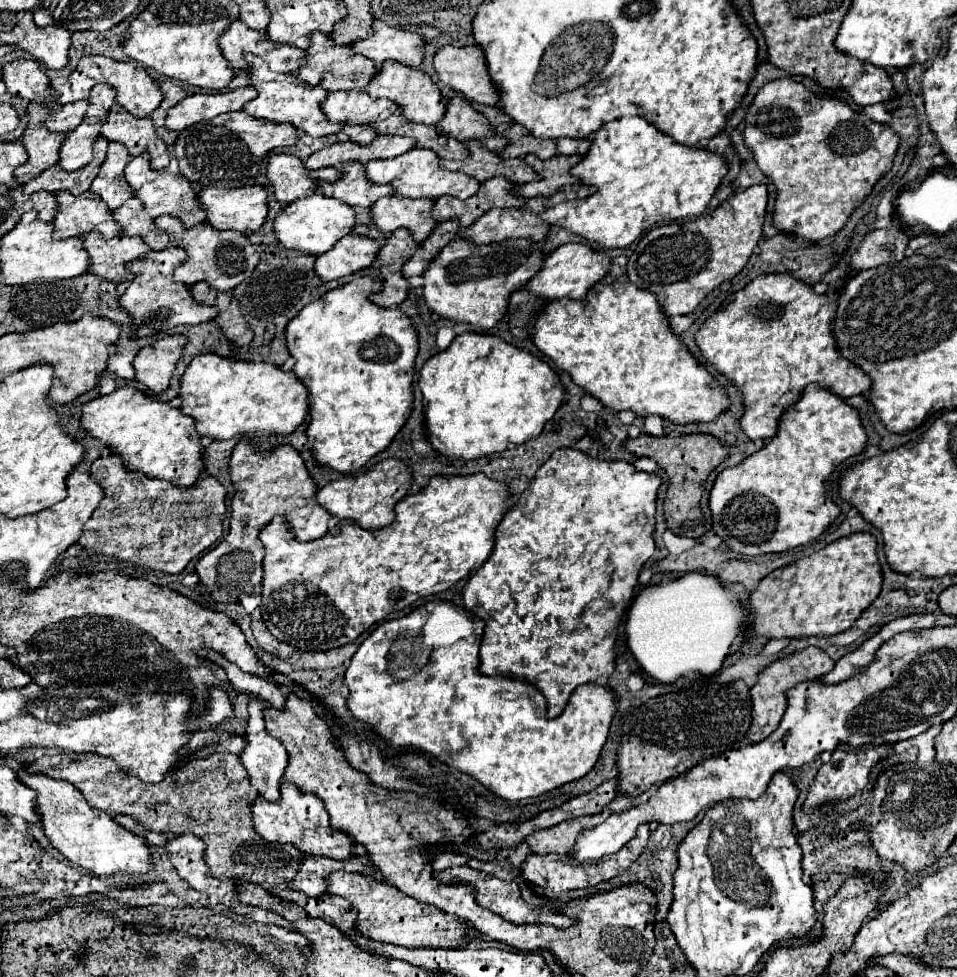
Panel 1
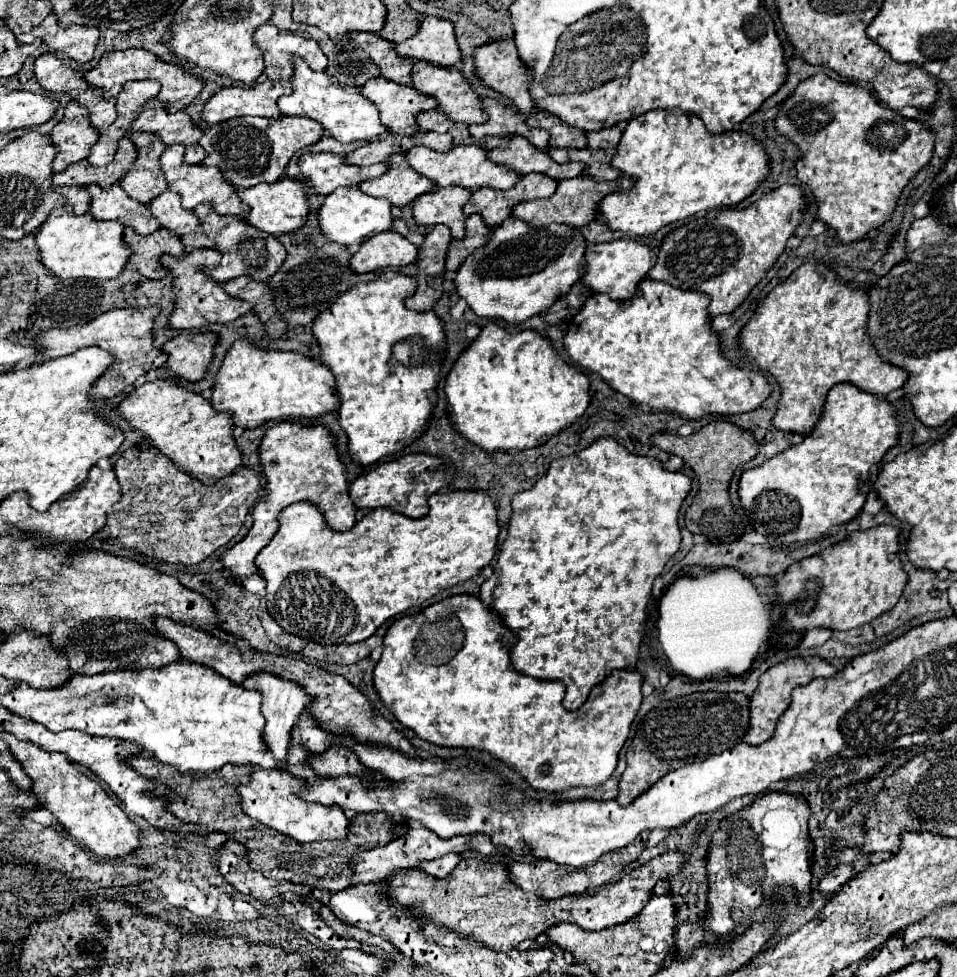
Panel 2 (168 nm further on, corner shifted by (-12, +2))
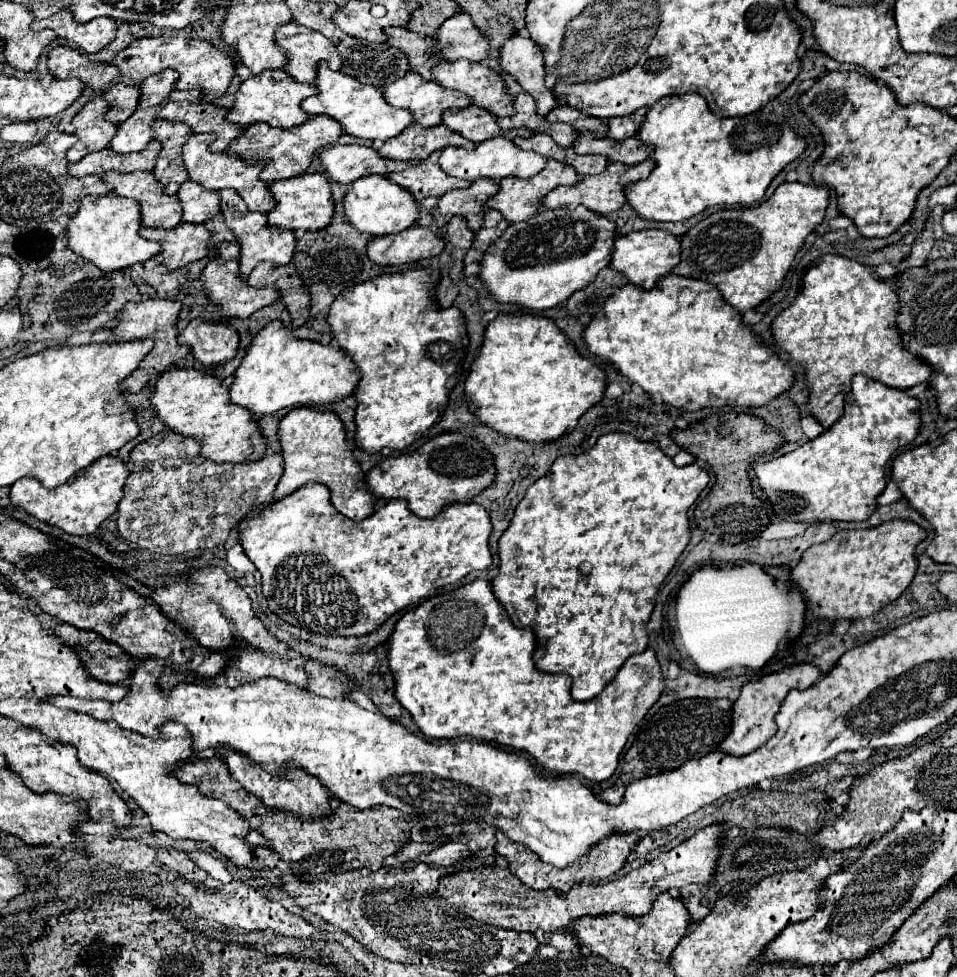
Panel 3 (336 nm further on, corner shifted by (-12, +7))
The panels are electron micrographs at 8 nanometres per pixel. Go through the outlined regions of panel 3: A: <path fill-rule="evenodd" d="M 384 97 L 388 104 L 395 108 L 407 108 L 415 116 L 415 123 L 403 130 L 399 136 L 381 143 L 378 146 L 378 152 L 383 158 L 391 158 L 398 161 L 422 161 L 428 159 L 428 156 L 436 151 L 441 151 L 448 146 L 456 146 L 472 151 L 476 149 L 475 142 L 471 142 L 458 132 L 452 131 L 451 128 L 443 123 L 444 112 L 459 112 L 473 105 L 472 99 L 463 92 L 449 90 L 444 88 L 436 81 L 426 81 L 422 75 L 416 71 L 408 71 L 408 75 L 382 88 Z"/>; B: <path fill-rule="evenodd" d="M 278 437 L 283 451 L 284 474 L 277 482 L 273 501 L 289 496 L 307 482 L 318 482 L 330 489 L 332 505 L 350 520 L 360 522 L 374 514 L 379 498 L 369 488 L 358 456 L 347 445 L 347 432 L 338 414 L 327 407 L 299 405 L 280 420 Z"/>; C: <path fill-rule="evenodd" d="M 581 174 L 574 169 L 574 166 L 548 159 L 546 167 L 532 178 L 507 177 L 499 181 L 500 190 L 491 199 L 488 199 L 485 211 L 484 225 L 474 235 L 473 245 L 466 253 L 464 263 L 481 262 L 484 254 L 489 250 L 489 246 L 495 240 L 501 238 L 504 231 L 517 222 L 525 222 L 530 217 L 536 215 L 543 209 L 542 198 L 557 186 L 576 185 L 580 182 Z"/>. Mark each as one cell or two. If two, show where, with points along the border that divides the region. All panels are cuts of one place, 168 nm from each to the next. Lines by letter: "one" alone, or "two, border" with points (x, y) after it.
A: two, border (415, 123), (425, 127), (443, 123)
B: one
C: two, border (486, 209), (497, 209), (511, 223)

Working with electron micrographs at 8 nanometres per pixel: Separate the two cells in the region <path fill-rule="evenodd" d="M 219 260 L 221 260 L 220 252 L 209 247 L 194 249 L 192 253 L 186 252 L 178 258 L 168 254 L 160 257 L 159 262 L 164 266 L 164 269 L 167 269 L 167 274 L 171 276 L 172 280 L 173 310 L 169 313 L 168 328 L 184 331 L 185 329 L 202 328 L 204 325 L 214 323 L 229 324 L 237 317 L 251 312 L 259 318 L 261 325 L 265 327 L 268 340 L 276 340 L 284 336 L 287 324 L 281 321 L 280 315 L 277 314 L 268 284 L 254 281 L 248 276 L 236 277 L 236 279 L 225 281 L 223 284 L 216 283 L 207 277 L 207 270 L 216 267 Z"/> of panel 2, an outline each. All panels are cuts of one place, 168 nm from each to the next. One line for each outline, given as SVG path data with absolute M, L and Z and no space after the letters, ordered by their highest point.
M198 248L192 253L184 253L182 257L174 257L165 254L160 257L159 262L167 274L171 276L171 297L173 297L173 310L169 313L168 328L170 330L185 330L192 328L202 328L204 325L211 324L229 324L235 321L237 317L251 312L251 305L246 301L228 296L222 290L222 284L216 283L207 277L207 270L216 267L217 262L221 260L220 252L215 249Z
M240 276L225 281L222 284L222 290L228 296L246 301L251 305L251 313L255 314L261 321L261 325L265 327L268 340L276 340L284 336L287 324L281 321L280 315L277 314L268 284L254 281L248 276Z

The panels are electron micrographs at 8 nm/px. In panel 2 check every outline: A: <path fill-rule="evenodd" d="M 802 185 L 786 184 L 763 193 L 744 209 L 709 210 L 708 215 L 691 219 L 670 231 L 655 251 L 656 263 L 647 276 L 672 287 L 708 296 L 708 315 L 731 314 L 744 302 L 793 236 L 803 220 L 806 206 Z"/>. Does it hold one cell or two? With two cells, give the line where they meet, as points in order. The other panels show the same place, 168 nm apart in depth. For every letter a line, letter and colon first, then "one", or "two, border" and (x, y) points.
A: one

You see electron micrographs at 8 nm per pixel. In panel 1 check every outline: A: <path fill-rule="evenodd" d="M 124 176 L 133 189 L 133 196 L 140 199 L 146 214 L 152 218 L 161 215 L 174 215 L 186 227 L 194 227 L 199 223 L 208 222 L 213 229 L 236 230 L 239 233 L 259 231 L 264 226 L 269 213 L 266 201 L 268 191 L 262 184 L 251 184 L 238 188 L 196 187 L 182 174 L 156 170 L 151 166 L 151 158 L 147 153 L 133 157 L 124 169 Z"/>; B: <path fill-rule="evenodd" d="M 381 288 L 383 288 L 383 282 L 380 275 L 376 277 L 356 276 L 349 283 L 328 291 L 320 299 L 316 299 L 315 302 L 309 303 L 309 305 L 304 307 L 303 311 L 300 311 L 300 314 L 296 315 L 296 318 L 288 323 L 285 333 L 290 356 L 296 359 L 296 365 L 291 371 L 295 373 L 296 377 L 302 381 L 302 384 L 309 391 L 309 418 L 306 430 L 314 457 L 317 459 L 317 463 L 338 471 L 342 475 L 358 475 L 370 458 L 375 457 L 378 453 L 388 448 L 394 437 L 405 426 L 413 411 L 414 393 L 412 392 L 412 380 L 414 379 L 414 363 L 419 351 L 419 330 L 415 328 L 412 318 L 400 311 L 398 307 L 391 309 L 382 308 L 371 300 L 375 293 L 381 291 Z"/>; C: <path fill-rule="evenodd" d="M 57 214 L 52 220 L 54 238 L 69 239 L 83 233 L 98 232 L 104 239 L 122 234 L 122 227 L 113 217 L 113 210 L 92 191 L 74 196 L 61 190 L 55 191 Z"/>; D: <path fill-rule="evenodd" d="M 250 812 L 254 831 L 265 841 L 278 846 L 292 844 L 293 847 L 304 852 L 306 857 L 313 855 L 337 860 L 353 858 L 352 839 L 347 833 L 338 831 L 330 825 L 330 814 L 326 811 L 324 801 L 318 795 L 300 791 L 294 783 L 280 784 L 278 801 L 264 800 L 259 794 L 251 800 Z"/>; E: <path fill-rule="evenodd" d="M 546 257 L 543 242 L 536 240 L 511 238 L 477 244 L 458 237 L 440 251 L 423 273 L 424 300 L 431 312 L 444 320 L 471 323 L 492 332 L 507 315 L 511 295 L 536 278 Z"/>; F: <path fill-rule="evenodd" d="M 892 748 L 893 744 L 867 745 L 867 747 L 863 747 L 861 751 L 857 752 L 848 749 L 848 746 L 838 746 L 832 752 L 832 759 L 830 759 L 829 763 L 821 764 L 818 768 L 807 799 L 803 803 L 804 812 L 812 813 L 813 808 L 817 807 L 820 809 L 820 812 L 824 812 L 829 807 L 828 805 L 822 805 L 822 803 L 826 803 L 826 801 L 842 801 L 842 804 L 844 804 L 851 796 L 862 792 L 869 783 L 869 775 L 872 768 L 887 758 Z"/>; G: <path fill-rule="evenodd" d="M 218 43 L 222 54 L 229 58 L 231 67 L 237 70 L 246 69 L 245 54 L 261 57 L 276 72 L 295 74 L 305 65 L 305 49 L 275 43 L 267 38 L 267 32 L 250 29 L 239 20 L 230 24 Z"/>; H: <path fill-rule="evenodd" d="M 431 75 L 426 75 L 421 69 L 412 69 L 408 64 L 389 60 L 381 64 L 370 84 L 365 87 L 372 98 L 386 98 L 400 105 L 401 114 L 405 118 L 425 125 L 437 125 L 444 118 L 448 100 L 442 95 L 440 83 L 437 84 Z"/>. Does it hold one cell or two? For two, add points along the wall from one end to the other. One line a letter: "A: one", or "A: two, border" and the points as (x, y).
A: two, border (197, 189), (196, 199), (203, 209), (206, 221)
B: one
C: one
D: one
E: one
F: one
G: one
H: one

